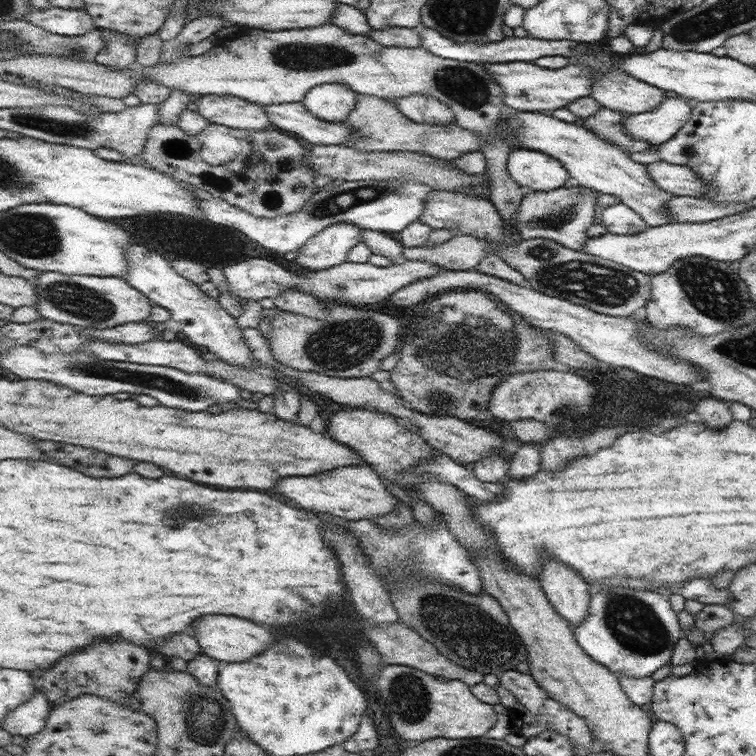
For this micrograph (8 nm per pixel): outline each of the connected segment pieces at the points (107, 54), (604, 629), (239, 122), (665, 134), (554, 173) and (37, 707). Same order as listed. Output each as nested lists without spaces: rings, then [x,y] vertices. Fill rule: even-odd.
[[[99,28],[105,36],[105,48],[95,56],[95,64],[107,66],[109,70],[127,70],[135,64],[135,44],[129,36],[109,30],[109,28]]]
[[[601,586],[599,592],[591,594],[587,620],[579,622],[579,626],[573,628],[573,634],[575,634],[577,644],[583,648],[583,652],[587,652],[587,656],[591,656],[595,662],[609,668],[615,676],[633,678],[633,680],[651,678],[653,672],[657,672],[659,668],[663,668],[665,664],[671,662],[673,648],[675,648],[677,640],[683,638],[683,632],[679,628],[675,614],[677,612],[673,612],[669,608],[667,596],[659,596],[657,592],[641,592],[641,590],[633,590],[633,588],[625,588],[625,590],[615,588],[615,598],[613,598],[613,588]]]
[[[203,96],[193,100],[197,112],[209,120],[209,124],[237,128],[245,132],[259,132],[271,128],[267,112],[253,102],[237,96]]]
[[[681,96],[665,98],[657,110],[629,116],[625,120],[627,134],[629,138],[647,140],[653,146],[661,146],[691,118],[693,104],[695,102]]]
[[[513,148],[507,158],[507,172],[521,188],[549,192],[569,184],[569,174],[559,160],[531,148]]]
[[[37,690],[33,700],[29,700],[27,704],[21,704],[17,710],[13,710],[1,728],[5,728],[11,736],[17,734],[17,736],[27,738],[27,736],[41,734],[43,730],[47,730],[53,708],[55,706],[47,698],[47,694]]]

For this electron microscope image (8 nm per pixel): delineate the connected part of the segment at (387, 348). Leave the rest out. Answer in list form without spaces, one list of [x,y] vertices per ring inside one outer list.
[[[321,302],[321,304],[327,308],[327,316],[319,320],[293,312],[279,312],[277,316],[269,318],[271,322],[269,322],[267,344],[277,362],[299,372],[317,372],[317,374],[327,374],[331,378],[369,378],[379,370],[379,364],[385,356],[397,352],[401,344],[399,340],[401,324],[397,316],[361,310],[361,306],[349,306],[349,304],[335,304],[335,302]]]

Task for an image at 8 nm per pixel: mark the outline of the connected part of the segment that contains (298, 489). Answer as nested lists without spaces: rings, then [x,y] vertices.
[[[347,466],[347,468],[335,468],[331,472],[321,472],[315,476],[279,478],[277,490],[305,510],[327,512],[333,516],[341,516],[345,520],[383,516],[395,508],[395,498],[387,492],[385,484],[377,478],[373,468],[369,466]]]

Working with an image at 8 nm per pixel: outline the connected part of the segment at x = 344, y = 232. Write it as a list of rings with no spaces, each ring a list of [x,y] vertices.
[[[331,224],[311,236],[301,248],[297,248],[299,254],[295,264],[311,272],[343,264],[347,262],[349,250],[361,242],[361,232],[363,228],[355,224]]]

